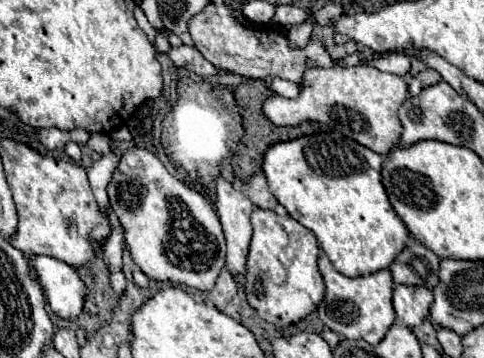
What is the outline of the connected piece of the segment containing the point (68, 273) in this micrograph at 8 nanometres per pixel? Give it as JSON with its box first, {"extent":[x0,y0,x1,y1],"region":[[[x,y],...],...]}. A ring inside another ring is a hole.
{"extent":[30,256,86,320],"region":[[[36,256],[30,264],[34,274],[40,278],[42,288],[48,290],[52,310],[66,320],[76,320],[86,296],[86,286],[78,274],[66,262],[52,256]]]}

